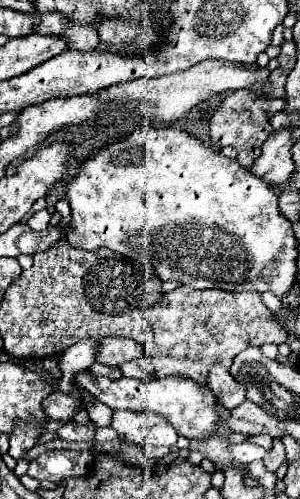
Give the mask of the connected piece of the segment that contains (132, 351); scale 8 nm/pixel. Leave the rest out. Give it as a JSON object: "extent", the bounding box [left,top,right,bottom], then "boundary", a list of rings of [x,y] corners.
{"extent":[96,336,144,368],"boundary":[[[106,336],[98,340],[96,346],[96,362],[116,368],[118,364],[136,360],[144,356],[144,346],[122,336]]]}

